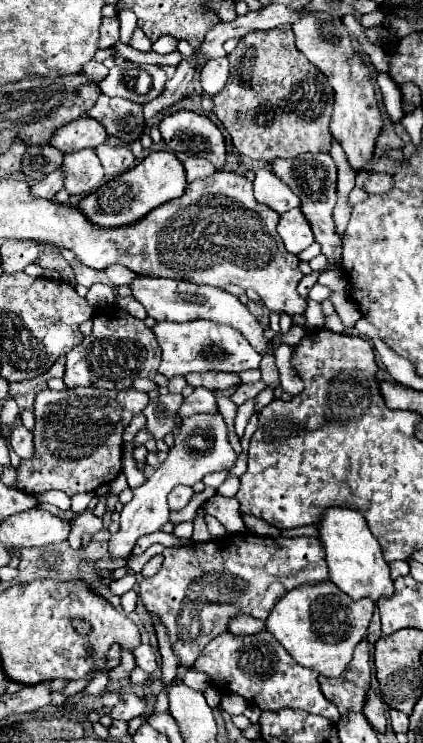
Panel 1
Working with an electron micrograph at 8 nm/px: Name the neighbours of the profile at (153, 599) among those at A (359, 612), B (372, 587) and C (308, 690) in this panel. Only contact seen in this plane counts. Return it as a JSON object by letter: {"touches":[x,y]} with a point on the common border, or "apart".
{"A":{"touches":[292,589]},"B":{"touches":[325,558]},"C":{"touches":[206,645]}}

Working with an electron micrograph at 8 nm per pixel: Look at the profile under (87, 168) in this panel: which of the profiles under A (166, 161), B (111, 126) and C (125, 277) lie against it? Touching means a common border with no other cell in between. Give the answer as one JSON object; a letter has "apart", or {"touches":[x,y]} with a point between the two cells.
{"A":{"touches":[98,187]},"B":"apart","C":"apart"}

